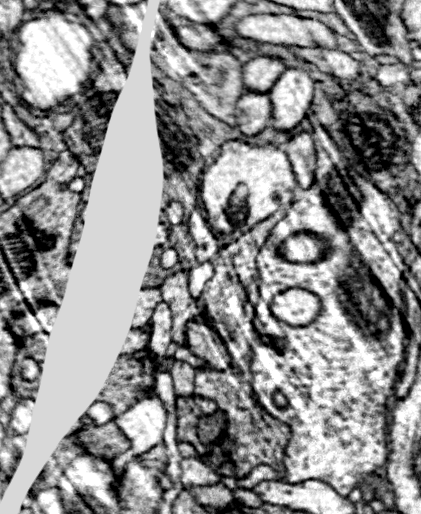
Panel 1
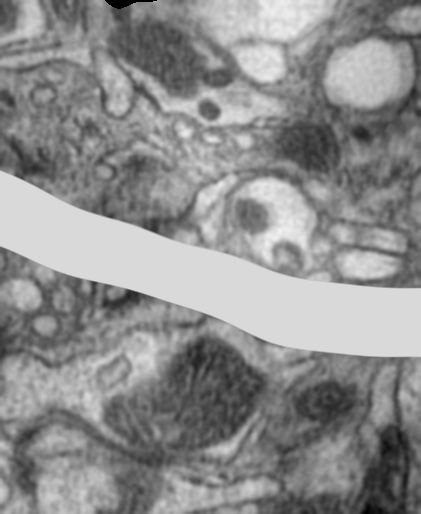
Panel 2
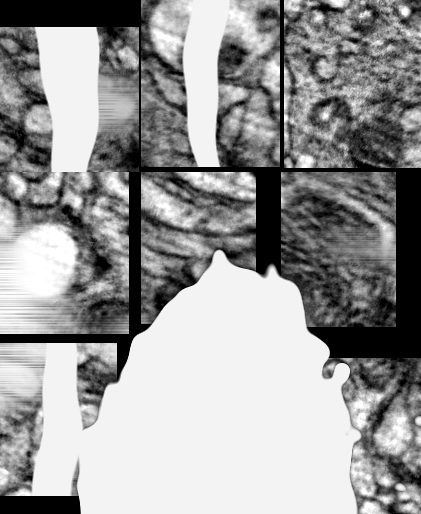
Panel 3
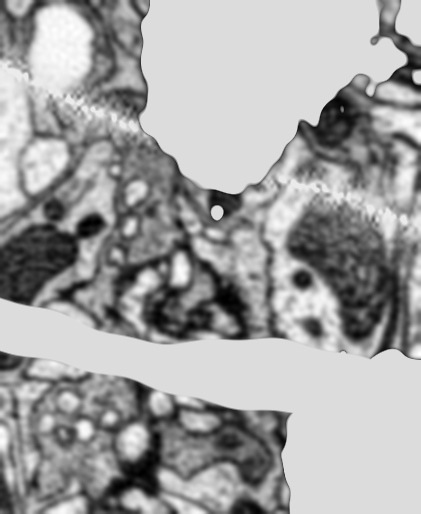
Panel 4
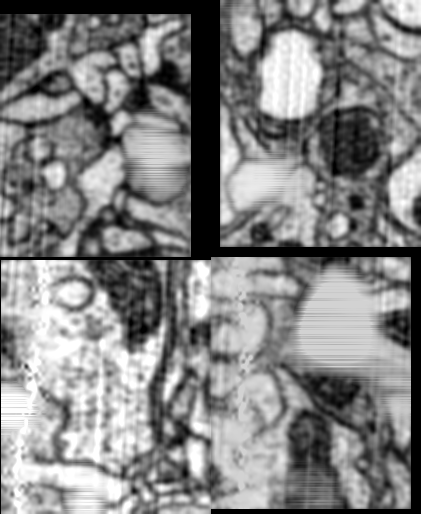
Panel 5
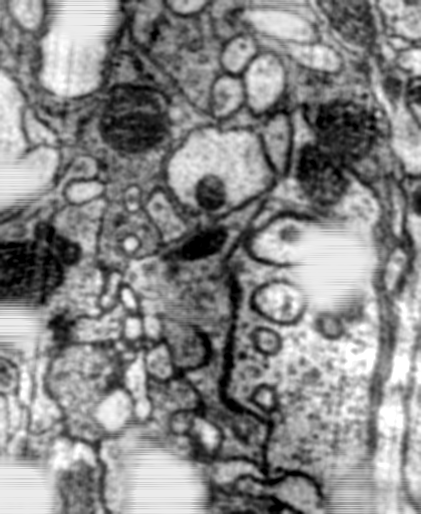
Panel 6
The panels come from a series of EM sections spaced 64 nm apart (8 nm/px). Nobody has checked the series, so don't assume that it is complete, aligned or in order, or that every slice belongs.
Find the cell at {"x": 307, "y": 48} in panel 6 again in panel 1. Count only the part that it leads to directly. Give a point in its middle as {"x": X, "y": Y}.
{"x": 333, "y": 63}

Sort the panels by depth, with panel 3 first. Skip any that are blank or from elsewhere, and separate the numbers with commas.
3, 2, 4, 5, 1, 6

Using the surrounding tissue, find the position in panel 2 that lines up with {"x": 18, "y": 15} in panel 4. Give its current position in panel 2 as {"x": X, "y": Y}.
{"x": 398, "y": 20}

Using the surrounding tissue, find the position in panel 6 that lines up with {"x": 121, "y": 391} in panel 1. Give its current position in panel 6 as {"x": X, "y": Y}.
{"x": 92, "y": 381}

